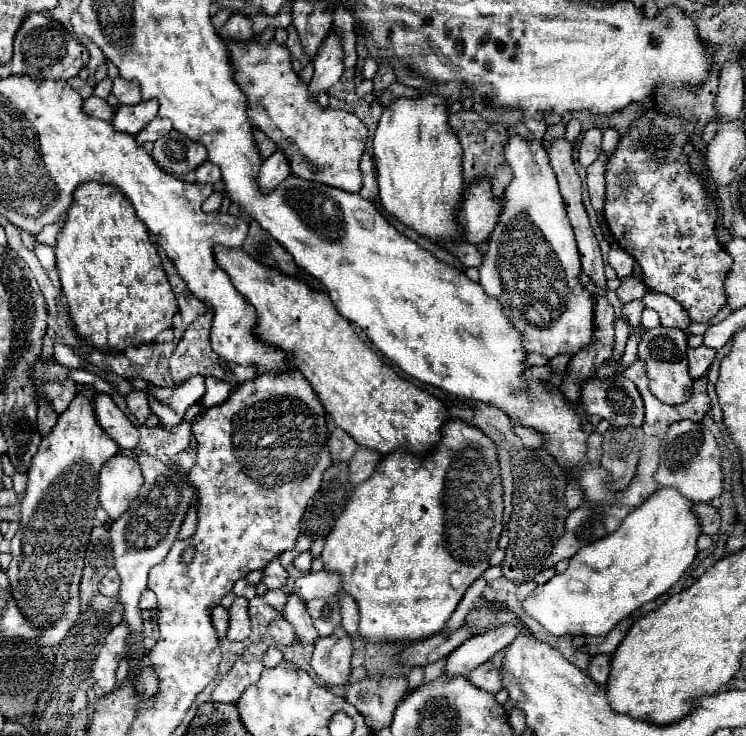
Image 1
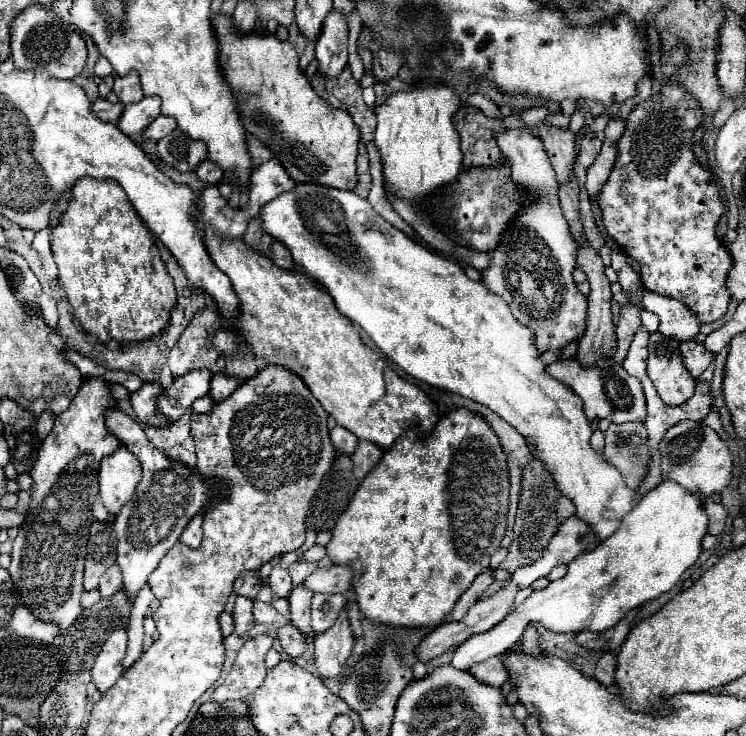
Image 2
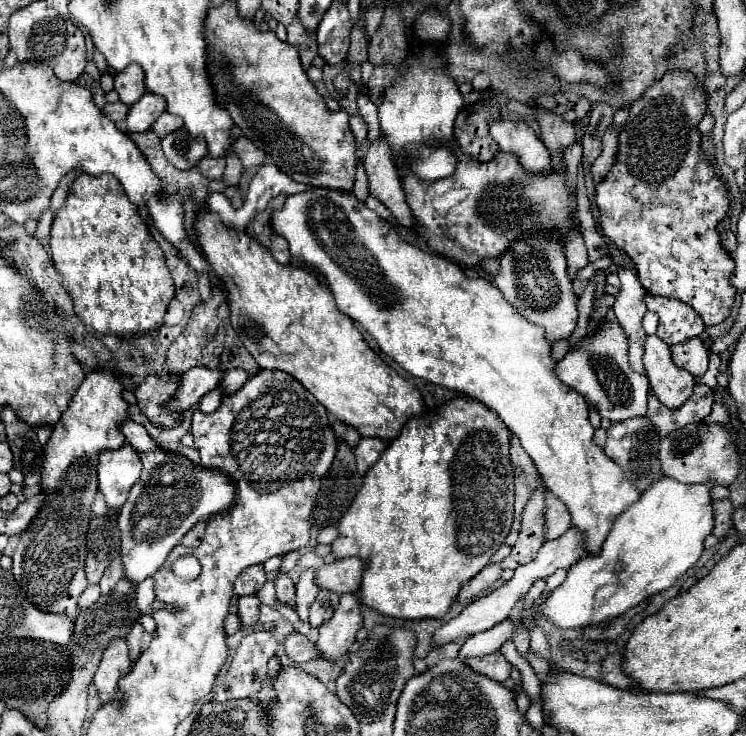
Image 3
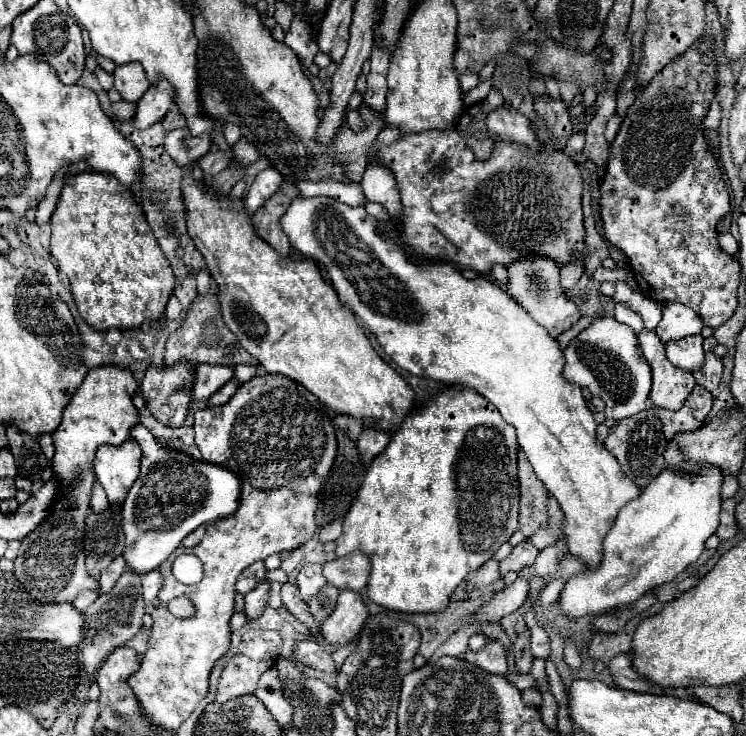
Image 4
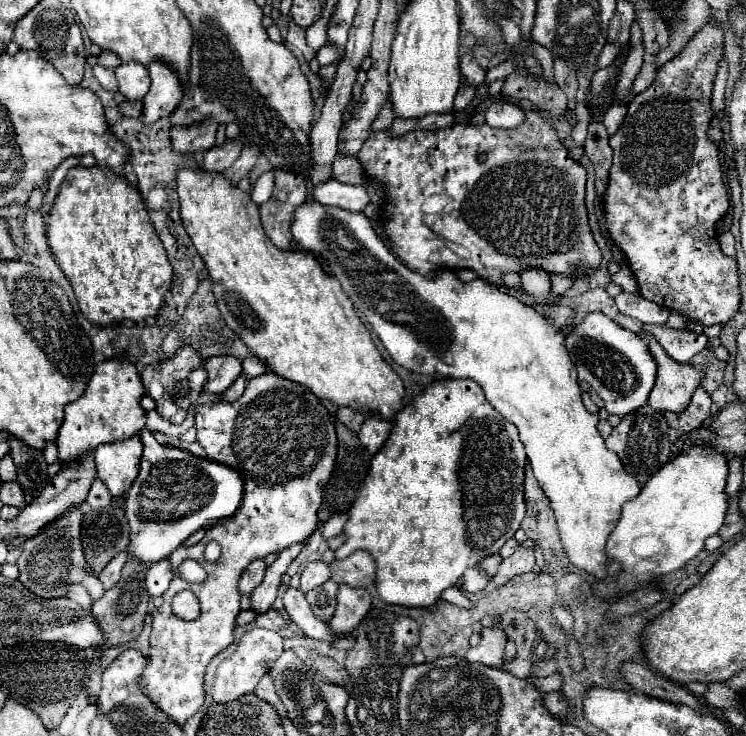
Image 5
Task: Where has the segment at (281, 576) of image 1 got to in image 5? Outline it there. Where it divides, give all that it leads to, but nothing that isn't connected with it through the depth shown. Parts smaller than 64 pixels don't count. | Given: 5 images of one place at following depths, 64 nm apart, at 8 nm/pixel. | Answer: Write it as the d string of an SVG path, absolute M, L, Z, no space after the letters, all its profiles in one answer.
M288 588L288 592L284 594L284 608L288 612L288 616L292 618L292 622L310 638L314 640L322 640L322 642L332 642L338 636L334 636L334 632L330 630L330 626L322 620L318 620L312 612L312 606L308 604L306 596L302 594L302 590L298 588Z

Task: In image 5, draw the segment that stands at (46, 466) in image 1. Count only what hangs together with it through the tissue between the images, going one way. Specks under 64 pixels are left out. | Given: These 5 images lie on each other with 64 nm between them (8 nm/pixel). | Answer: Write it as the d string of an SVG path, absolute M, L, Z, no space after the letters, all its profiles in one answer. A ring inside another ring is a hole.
M126 356L100 362L90 378L86 394L66 406L66 418L56 440L60 462L68 464L104 442L118 442L138 434L146 426L146 410L140 406L144 394L138 368ZM78 508L70 510L44 530L40 530L36 536L28 538L26 544L22 546L22 556L18 560L20 568L20 582L40 598L60 598L66 596L68 584L84 584L90 590L92 600L98 600L104 594L104 586L98 578L86 578L82 574L82 562L84 562L84 552L80 544L80 524L82 524L82 514Z

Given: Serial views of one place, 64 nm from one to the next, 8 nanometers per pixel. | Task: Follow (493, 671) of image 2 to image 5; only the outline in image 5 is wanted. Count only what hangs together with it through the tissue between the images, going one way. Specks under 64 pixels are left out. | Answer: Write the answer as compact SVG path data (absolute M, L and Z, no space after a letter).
M496 620L492 628L482 628L482 640L476 648L470 648L466 658L470 662L482 662L486 666L500 666L504 658L504 646L506 646L506 632Z

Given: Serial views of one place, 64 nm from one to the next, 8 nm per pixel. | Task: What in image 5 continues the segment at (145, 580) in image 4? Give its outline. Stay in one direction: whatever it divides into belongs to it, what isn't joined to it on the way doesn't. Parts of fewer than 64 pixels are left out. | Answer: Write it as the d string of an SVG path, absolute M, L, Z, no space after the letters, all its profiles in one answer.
M170 558L152 564L152 568L146 574L146 586L150 596L162 596L168 590L172 578L174 578L174 570L170 566Z

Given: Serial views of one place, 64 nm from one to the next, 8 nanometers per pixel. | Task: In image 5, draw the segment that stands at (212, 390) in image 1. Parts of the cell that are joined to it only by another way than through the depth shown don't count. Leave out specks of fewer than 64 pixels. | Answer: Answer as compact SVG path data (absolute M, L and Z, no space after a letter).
M252 356L252 358L246 358L244 360L244 374L246 376L260 376L260 374L264 374L268 368L266 368L266 364L264 364L264 360L260 360L260 358L256 358L256 356Z

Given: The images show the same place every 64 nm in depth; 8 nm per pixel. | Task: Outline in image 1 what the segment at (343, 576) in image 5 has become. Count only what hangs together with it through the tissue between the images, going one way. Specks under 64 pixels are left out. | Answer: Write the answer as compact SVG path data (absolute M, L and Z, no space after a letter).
M328 570L304 574L302 578L296 580L294 592L306 600L320 598L320 596L332 596L332 594L342 592L342 578L340 574L328 572Z

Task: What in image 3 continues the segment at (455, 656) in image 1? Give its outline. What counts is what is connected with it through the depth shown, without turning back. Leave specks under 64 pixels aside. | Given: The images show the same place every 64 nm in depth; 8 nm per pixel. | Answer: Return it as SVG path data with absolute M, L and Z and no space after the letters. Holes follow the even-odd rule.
M660 478L624 510L600 556L586 556L568 570L568 578L552 596L536 608L560 628L608 624L642 600L668 590L702 556L704 540L714 528L710 484L682 484L674 478ZM508 620L500 622L498 626L486 630L486 632L480 632L480 634L474 634L470 636L462 650L460 650L460 660L464 662L466 658L482 658L486 654L492 654L492 652L498 652L502 648L502 644L506 640L512 640L512 624Z

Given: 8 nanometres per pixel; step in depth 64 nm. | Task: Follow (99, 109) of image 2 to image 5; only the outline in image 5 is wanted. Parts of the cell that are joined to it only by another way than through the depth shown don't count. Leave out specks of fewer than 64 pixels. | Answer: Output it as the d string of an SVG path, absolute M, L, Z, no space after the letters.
M126 100L120 104L120 112L124 116L132 116L132 118L140 118L142 116L142 102L140 100Z

